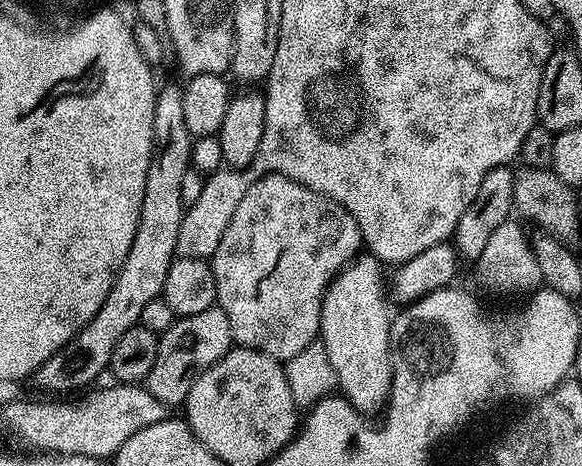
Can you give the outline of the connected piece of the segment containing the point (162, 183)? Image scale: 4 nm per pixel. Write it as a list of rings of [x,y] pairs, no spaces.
[[[176,85],[166,86],[157,91],[154,100],[154,151],[148,164],[148,180],[144,180],[144,204],[140,208],[140,224],[136,228],[136,236],[132,240],[132,248],[128,248],[128,256],[104,300],[100,304],[100,312],[88,320],[88,324],[71,340],[56,356],[49,358],[41,368],[32,376],[32,382],[35,382],[42,390],[51,390],[54,396],[70,396],[73,390],[77,392],[85,391],[93,387],[94,382],[103,373],[107,373],[112,352],[116,349],[116,343],[128,328],[139,325],[140,312],[144,312],[144,307],[148,300],[159,297],[164,288],[164,280],[168,276],[168,268],[174,262],[176,257],[174,249],[176,248],[176,235],[180,233],[180,220],[184,213],[182,197],[180,196],[180,187],[184,180],[184,172],[192,169],[190,165],[190,147],[192,145],[192,136],[188,132],[188,124],[184,124],[184,104],[182,103],[182,91]]]

